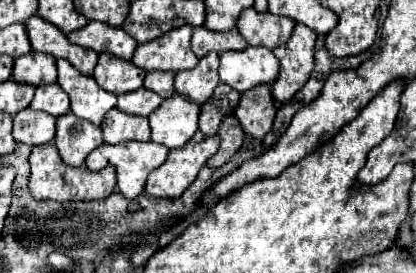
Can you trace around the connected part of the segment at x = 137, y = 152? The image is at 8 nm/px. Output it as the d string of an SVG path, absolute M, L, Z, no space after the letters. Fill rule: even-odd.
M124 141L122 145L100 145L98 149L94 149L88 157L86 157L86 167L90 171L98 171L106 165L114 165L116 167L116 175L118 175L118 191L126 197L126 199L134 199L136 195L140 195L144 191L144 183L146 183L146 177L152 169L160 167L166 157L168 157L168 151L166 147L162 145L156 145L154 141Z

